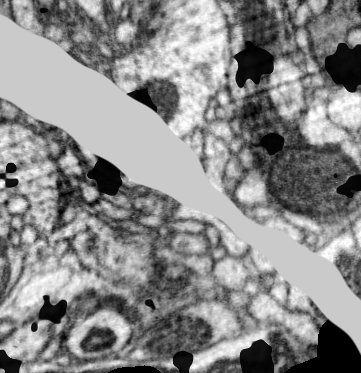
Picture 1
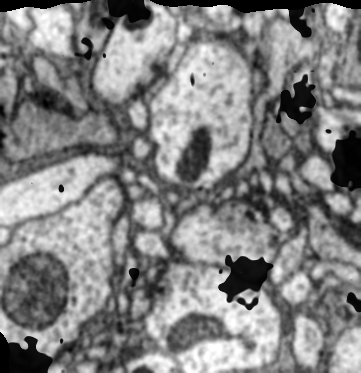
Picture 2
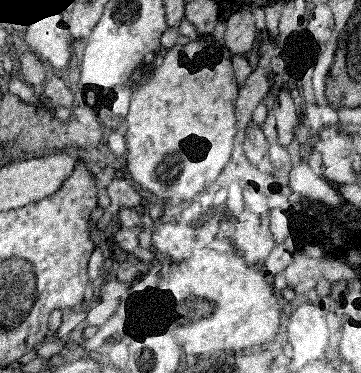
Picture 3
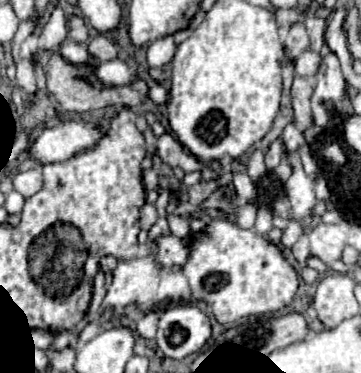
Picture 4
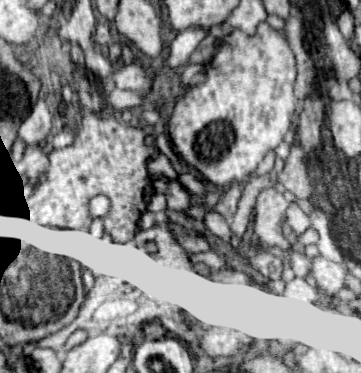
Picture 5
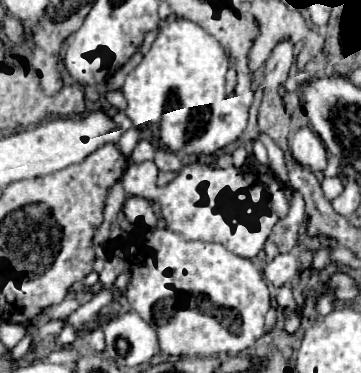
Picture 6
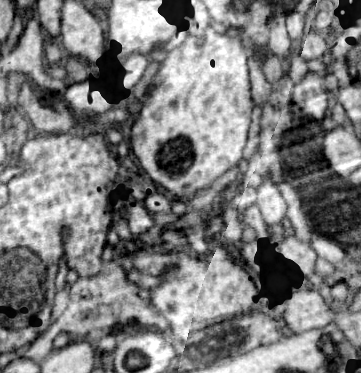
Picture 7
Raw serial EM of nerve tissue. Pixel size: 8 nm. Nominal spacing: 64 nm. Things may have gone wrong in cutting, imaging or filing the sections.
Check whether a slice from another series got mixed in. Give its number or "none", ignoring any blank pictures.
none

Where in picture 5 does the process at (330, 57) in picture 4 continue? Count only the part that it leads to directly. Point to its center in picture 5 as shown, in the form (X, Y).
(349, 127)

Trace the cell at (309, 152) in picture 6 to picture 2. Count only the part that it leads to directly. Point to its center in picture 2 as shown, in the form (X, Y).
(314, 167)

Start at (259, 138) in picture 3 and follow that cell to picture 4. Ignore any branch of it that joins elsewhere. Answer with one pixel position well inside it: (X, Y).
(302, 90)

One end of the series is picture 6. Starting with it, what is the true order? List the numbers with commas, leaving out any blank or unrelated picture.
6, 2, 3, 4, 7, 5, 1

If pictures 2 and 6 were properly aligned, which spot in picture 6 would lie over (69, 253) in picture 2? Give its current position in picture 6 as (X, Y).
(60, 215)

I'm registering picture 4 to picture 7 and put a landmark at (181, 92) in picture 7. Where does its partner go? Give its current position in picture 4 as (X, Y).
(210, 67)

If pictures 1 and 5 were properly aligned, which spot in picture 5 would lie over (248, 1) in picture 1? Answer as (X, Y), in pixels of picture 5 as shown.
(315, 50)

